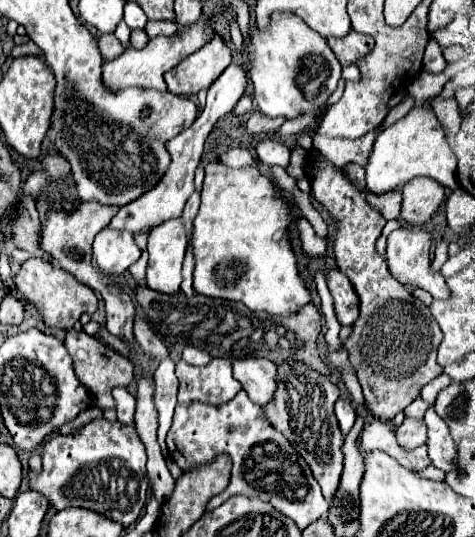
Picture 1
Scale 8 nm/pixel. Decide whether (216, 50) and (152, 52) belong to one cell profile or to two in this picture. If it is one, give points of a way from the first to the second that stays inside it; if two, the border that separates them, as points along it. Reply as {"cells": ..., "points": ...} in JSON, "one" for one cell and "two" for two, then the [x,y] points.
{"cells":"two","points":[[167,91],[164,74],[174,68],[174,66],[177,66],[185,57],[203,48],[209,41],[212,41],[213,35],[216,34]]}

